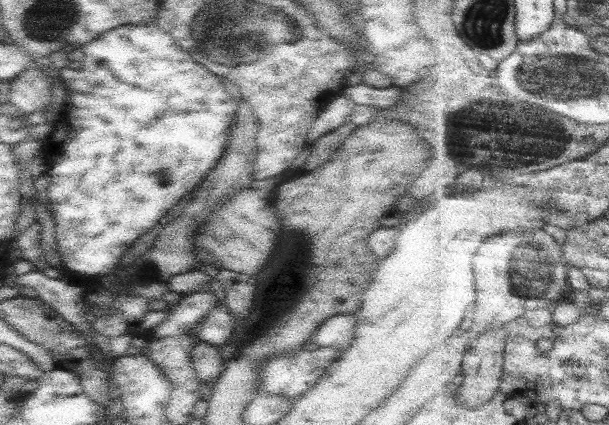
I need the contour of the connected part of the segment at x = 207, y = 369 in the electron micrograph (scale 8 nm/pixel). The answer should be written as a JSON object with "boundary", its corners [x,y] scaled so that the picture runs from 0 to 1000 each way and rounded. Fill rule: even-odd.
{"boundary":[[[327,800],[315,821],[314,845],[319,854],[323,887],[332,904],[351,906],[369,868],[363,824],[333,800]]]}

